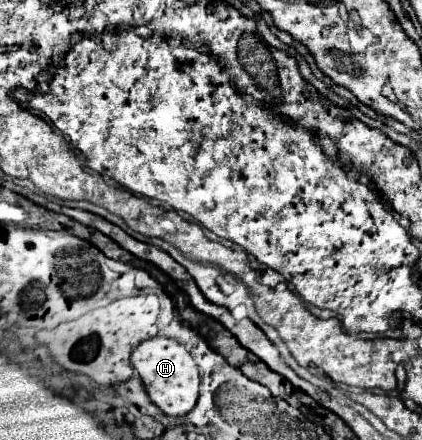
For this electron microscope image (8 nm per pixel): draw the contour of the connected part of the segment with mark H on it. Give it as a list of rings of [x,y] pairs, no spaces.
[[[162,336],[144,340],[132,352],[132,366],[140,374],[150,400],[164,414],[184,416],[194,408],[196,398],[198,398],[200,376],[198,376],[196,362],[192,360],[192,356],[188,354],[188,350],[182,344],[178,344],[172,338],[162,338]]]

